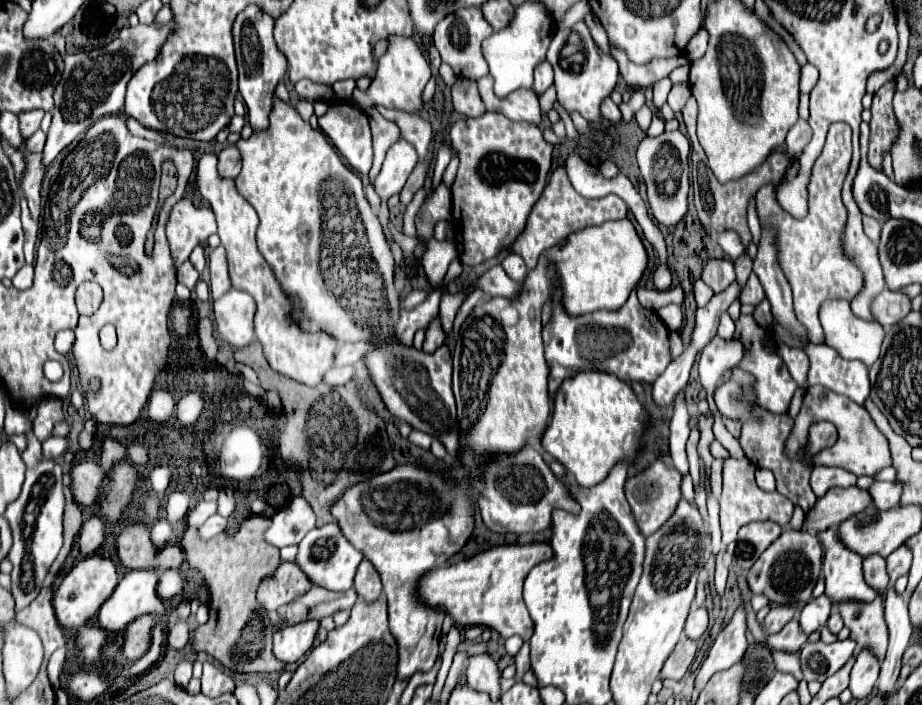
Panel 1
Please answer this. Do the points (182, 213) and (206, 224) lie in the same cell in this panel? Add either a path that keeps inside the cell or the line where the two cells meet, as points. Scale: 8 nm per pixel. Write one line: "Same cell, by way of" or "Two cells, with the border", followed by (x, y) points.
Same cell, by way of (194, 220)

